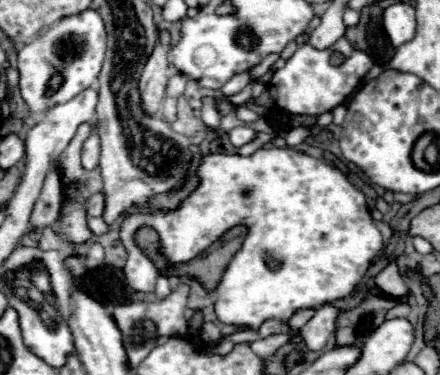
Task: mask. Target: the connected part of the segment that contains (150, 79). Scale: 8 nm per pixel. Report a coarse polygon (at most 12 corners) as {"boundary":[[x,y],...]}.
{"boundary":[[170,34],[148,58],[138,82],[142,108],[156,116],[170,78]]}

